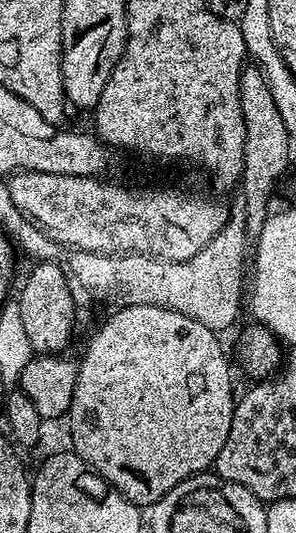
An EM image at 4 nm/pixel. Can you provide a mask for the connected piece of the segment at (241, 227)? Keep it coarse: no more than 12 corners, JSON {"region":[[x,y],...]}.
{"region":[[246,214],[186,261],[69,249],[108,308],[169,307],[223,332],[246,286]]}

